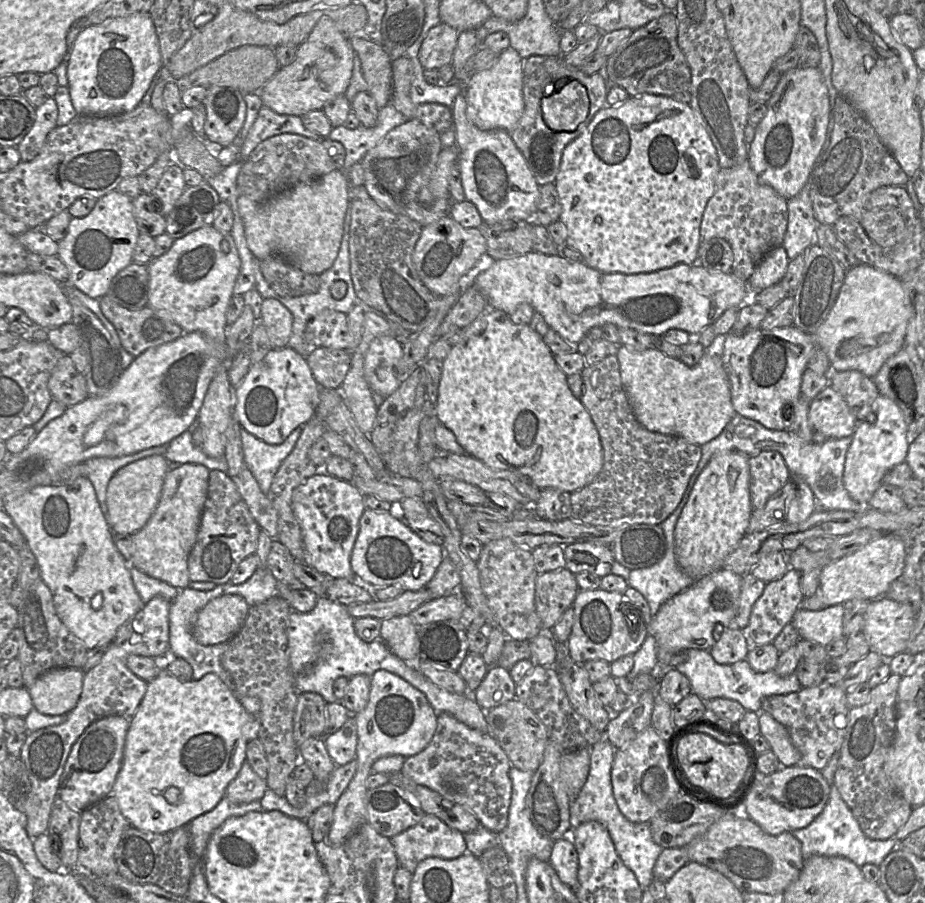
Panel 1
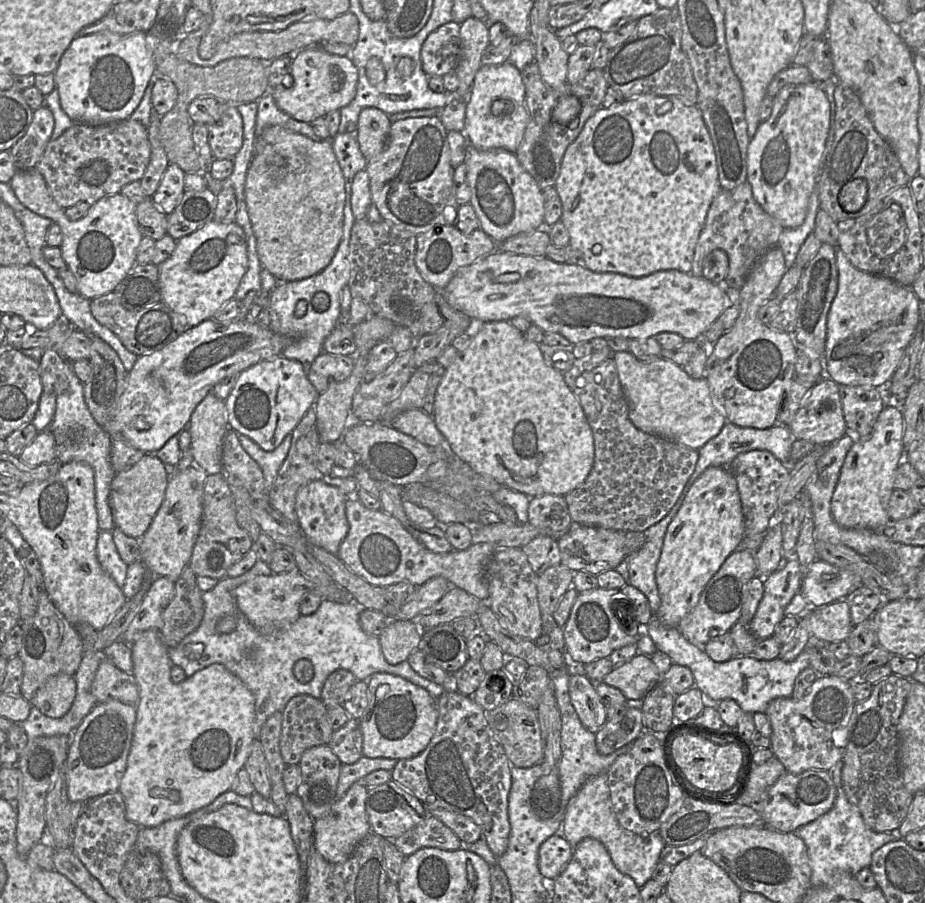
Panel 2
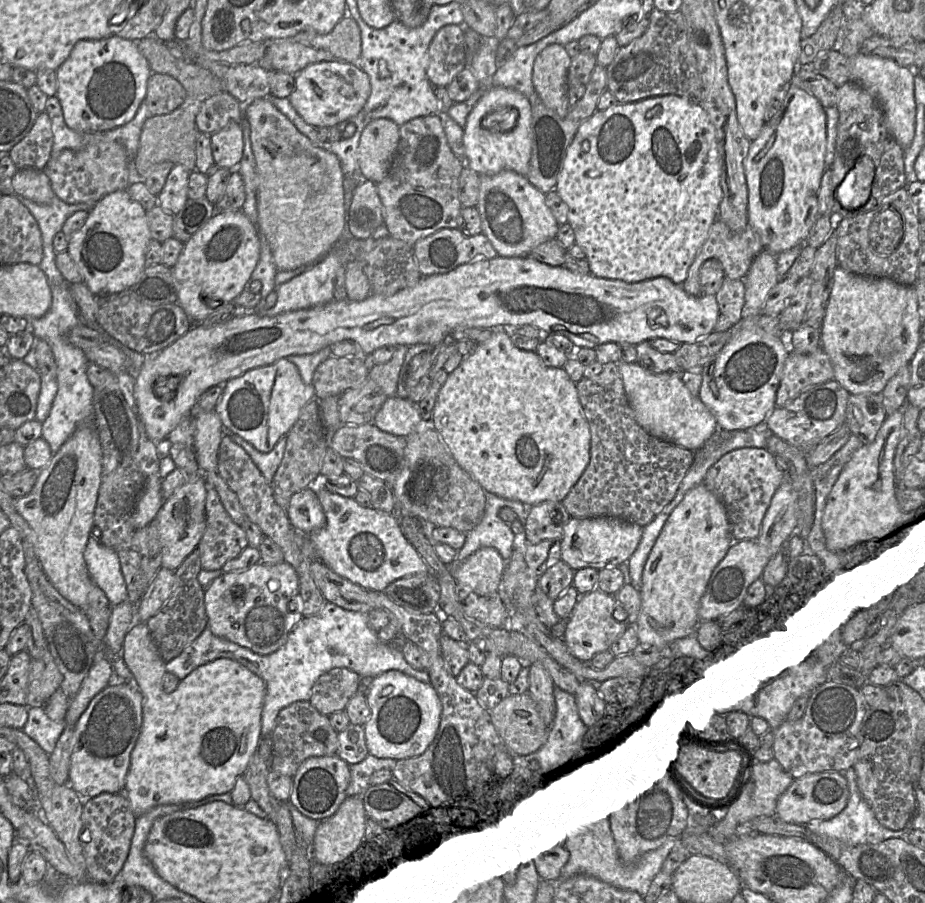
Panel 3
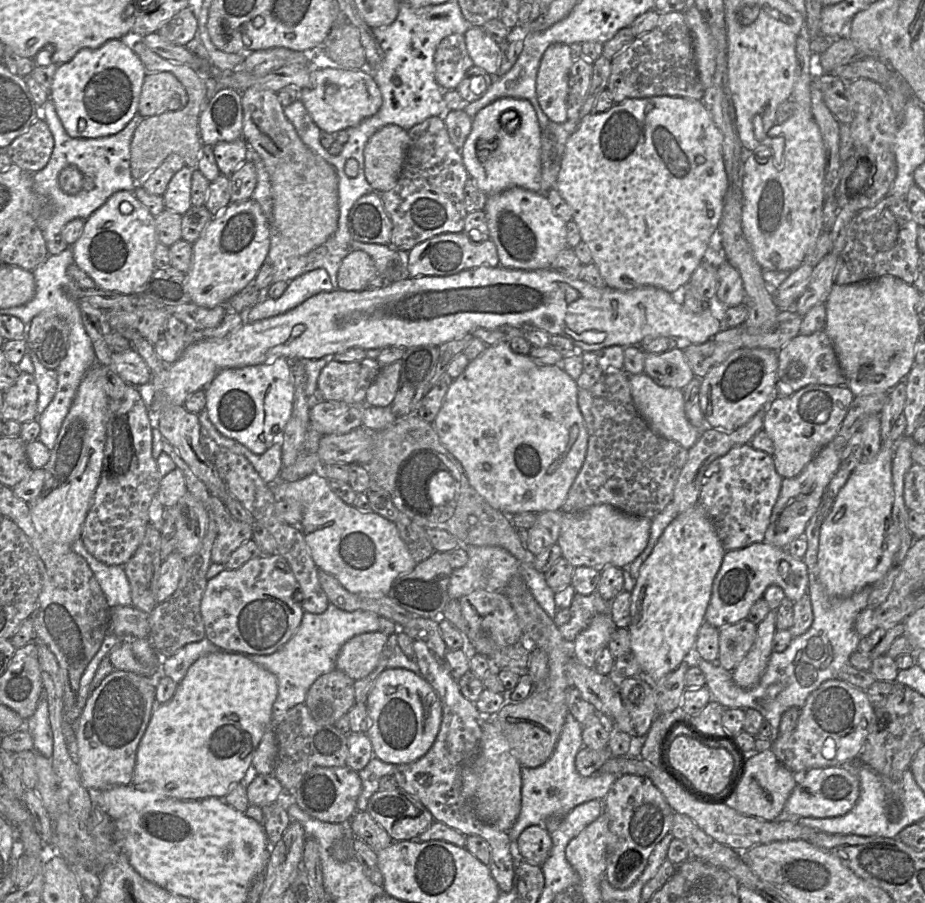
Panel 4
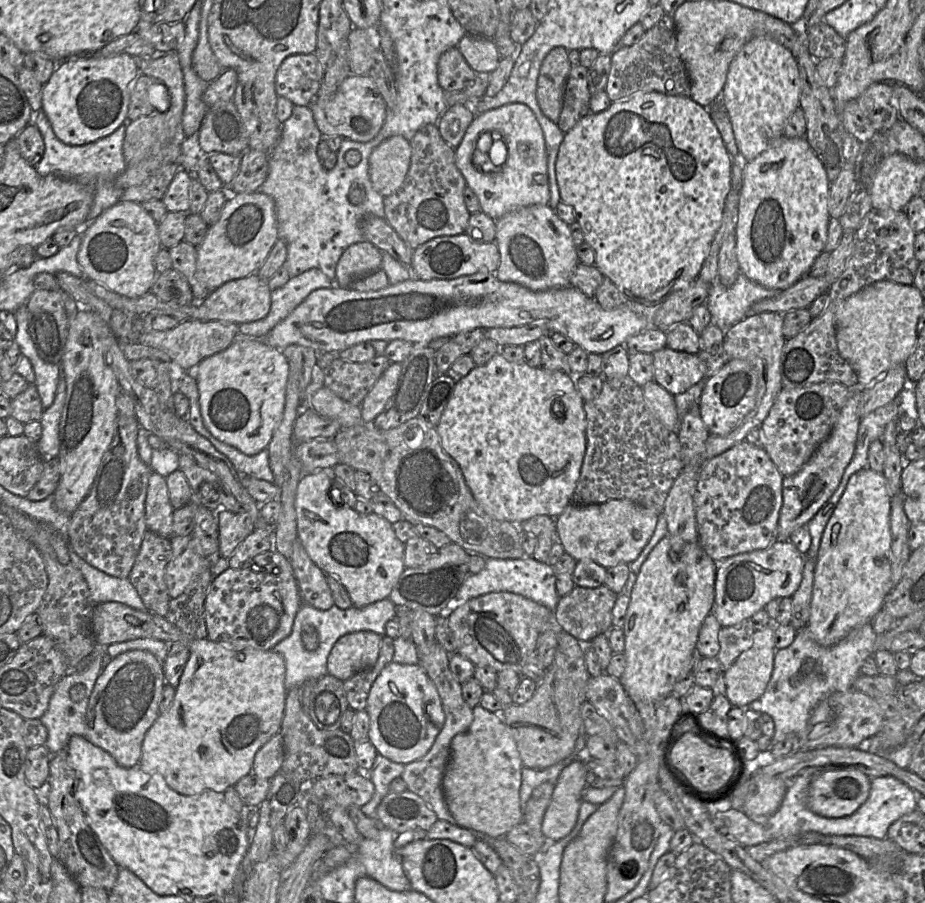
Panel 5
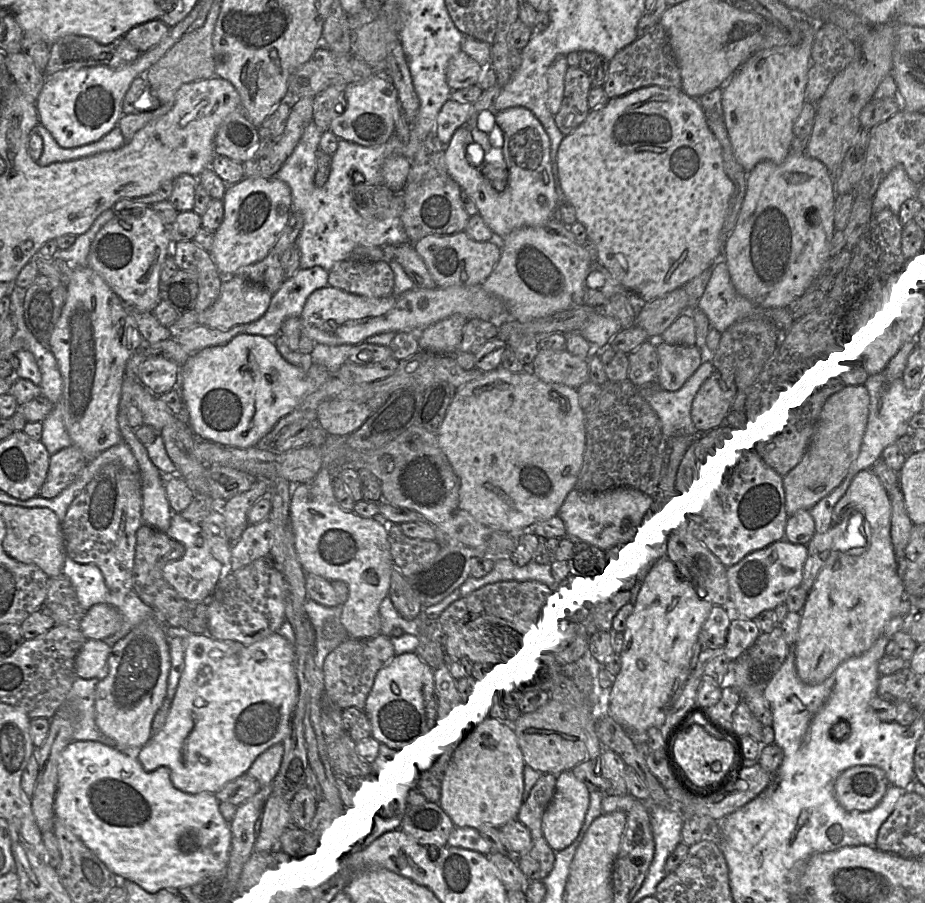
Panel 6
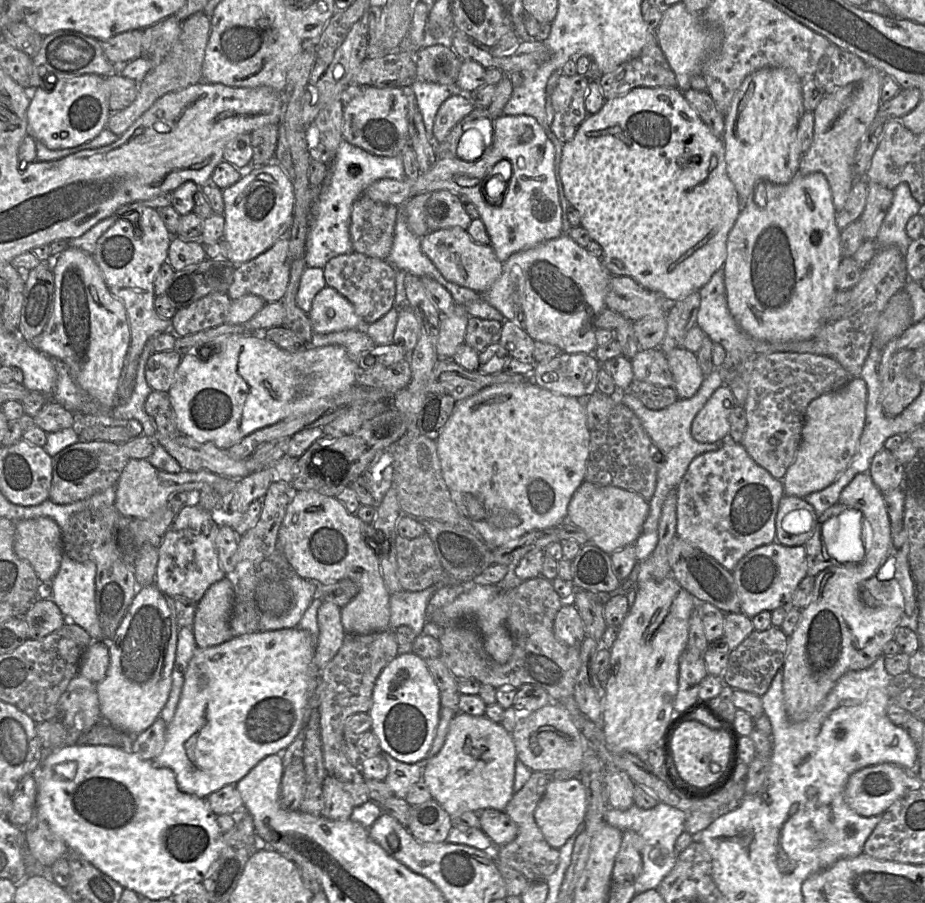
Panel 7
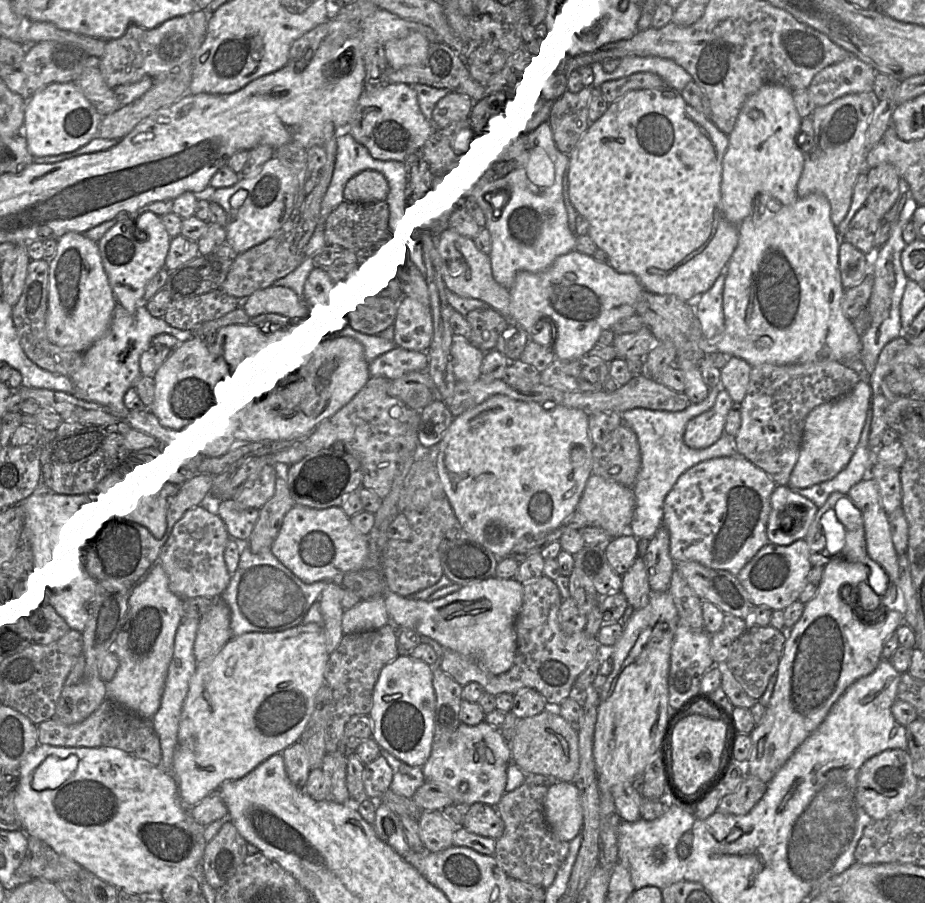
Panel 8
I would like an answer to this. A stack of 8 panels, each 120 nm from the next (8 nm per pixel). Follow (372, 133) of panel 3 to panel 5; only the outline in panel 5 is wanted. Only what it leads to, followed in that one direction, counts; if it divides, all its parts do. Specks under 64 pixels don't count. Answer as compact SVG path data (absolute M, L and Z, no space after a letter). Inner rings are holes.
M396 135L384 140L371 154L368 168L374 189L383 197L403 185L411 164L410 141Z

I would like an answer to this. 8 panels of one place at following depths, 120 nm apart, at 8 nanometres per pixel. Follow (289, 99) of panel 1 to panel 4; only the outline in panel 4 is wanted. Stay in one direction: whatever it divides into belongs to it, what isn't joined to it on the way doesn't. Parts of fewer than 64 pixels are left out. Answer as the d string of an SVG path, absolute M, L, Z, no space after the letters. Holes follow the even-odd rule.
M326 64L312 67L311 84L299 90L299 100L320 130L328 133L357 125L376 114L382 105L380 89L368 69L352 70Z

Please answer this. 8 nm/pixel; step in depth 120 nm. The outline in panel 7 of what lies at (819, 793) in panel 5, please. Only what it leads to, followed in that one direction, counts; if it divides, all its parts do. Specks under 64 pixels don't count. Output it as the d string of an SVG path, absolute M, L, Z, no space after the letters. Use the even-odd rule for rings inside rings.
M882 763L852 773L844 790L845 801L863 817L882 815L908 789L908 772Z

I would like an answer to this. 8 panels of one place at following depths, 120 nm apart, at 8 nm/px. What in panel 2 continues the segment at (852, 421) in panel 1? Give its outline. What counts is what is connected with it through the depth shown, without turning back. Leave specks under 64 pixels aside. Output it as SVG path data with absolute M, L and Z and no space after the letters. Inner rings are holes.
M830 378L819 379L802 400L788 428L796 440L807 440L816 446L828 446L841 439L847 433L847 425L842 411L839 385Z

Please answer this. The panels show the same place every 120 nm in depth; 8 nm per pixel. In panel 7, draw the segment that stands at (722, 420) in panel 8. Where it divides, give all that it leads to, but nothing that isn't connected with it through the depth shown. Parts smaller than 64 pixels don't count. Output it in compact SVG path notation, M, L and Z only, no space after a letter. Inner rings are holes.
M721 385L694 417L691 424L693 439L700 443L727 440L729 416L735 406L736 400L731 389Z

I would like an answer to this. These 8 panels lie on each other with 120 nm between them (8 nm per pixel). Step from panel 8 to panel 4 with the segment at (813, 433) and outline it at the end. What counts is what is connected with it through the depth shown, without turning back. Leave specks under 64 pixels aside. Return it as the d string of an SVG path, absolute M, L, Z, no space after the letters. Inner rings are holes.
M828 444L793 478L783 478L779 497L772 509L770 522L765 533L764 542L787 548L796 538L804 536L806 526L820 505L822 496L840 466L840 453Z

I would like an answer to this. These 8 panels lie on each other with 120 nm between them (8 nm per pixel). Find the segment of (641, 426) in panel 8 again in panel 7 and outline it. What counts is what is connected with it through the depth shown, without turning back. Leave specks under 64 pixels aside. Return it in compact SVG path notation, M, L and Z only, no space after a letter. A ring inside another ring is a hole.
M715 368L704 378L700 388L693 397L689 399L678 399L670 406L661 410L648 409L632 394L620 392L620 402L632 410L637 416L652 443L662 456L662 460L657 463L657 482L655 492L649 500L649 513L643 523L642 533L635 541L637 561L647 559L657 546L658 525L664 501L672 490L677 490L677 487L686 473L691 461L703 453L718 450L722 445L722 441L700 443L693 439L691 435L691 424L694 417L703 408L715 390L722 384L719 371Z

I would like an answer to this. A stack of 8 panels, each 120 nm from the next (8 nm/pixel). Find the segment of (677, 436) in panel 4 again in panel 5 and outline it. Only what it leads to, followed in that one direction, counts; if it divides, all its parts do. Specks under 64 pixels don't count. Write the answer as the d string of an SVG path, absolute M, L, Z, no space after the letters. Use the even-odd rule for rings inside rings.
M654 380L646 383L642 390L645 401L656 418L678 436L681 420L677 414L674 396Z

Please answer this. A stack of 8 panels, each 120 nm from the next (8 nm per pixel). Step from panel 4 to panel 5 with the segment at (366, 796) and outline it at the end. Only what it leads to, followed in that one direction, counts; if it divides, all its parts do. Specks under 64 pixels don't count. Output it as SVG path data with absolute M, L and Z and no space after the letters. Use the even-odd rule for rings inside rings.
M377 754L372 770L359 770L362 776L368 777L375 791L371 800L361 806L361 810L368 817L376 819L376 810L381 800L389 793L390 783L397 777L401 777L405 769L405 765L392 762L391 760Z

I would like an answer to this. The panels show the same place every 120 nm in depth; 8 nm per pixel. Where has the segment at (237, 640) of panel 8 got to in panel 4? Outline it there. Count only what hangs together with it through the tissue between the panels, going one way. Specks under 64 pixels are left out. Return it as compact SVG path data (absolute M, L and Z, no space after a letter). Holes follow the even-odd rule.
M219 651L200 657L188 669L184 678L178 683L174 696L167 703L156 704L148 726L140 740L136 753L136 762L131 783L134 785L150 782L157 794L177 799L204 799L225 796L229 789L241 783L246 772L252 766L256 749L268 730L272 730L272 708L278 695L278 682L274 674L251 661L247 655L236 652Z

